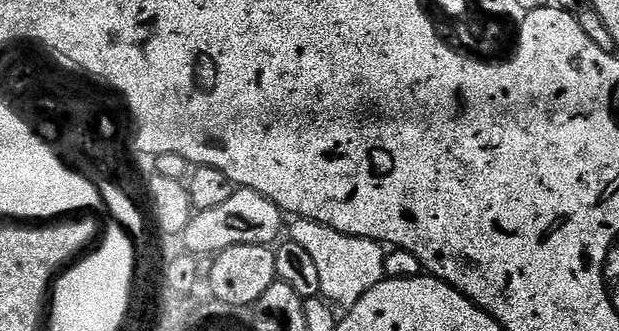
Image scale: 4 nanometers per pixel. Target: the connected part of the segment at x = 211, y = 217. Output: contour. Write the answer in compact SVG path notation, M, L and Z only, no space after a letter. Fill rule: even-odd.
M239 187L222 205L197 211L182 233L181 243L184 243L186 252L194 255L218 253L231 246L269 245L280 238L279 233L282 233L285 225L283 220L284 216L277 205L259 192Z

